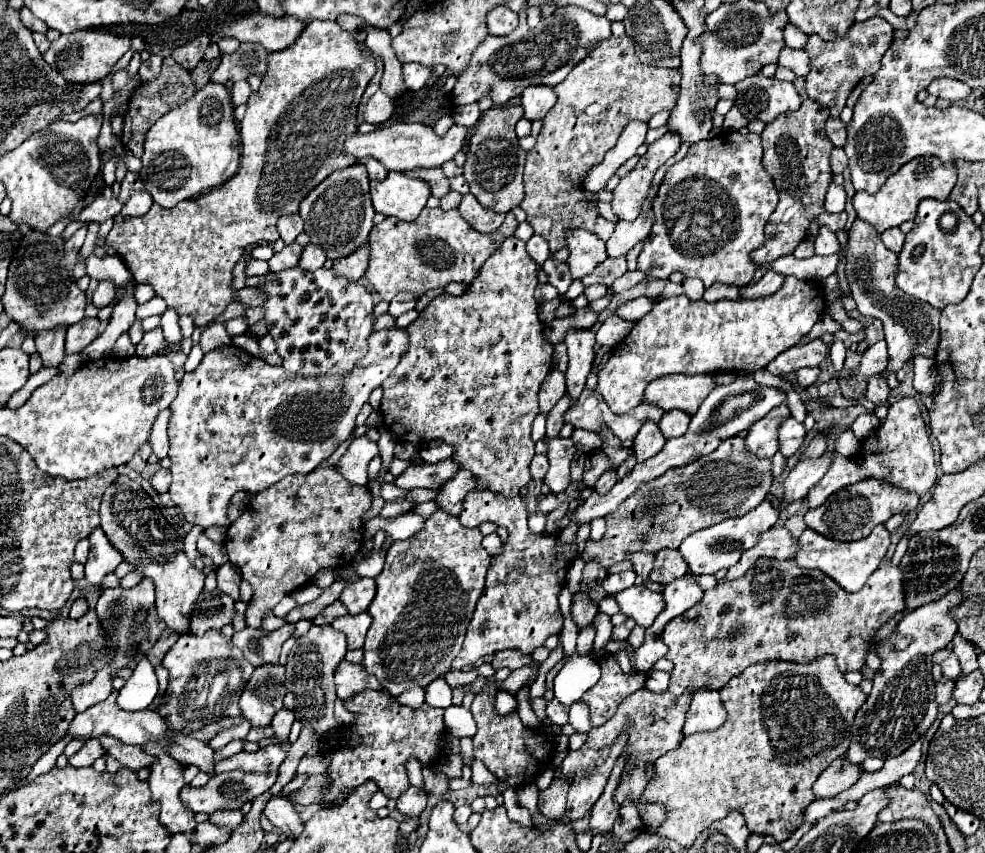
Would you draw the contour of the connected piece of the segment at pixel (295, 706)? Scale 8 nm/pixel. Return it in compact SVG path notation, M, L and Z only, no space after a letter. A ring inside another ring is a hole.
M311 624L309 632L295 642L285 664L287 668L285 708L291 708L301 724L309 724L319 740L331 738L339 728L339 724L333 718L333 706L337 700L333 672L339 666L339 662L345 658L345 652L347 652L347 642L343 632L337 632L333 626Z

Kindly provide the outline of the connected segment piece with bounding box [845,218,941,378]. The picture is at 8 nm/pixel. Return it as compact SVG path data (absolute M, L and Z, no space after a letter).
M855 220L849 230L847 254L847 280L851 294L857 302L857 310L865 316L879 318L883 322L885 340L889 344L889 364L883 378L901 370L901 366L915 356L935 356L939 346L939 316L941 312L931 304L925 304L913 296L907 296L895 286L897 254L885 248L881 234L863 220Z

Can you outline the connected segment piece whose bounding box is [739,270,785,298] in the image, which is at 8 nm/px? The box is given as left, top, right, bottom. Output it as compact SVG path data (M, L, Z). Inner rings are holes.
M769 270L755 286L743 286L741 296L743 298L761 298L761 296L771 296L771 292L775 292L777 288L781 288L785 276L777 274L775 270Z

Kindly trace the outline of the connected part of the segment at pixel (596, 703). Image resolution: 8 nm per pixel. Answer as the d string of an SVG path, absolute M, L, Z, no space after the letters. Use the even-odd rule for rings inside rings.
M607 654L599 660L603 676L599 684L583 694L581 700L589 706L591 712L591 726L601 726L605 724L617 710L617 706L631 696L633 692L641 690L645 686L645 676L635 676L627 678L615 656Z

